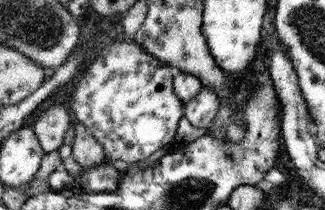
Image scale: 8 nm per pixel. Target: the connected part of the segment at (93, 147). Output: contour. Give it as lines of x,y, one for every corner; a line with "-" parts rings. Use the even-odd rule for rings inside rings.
80,122
72,126
75,129
74,143
72,145
74,159
84,169
107,162
102,146
96,142
96,137
86,129
86,126

